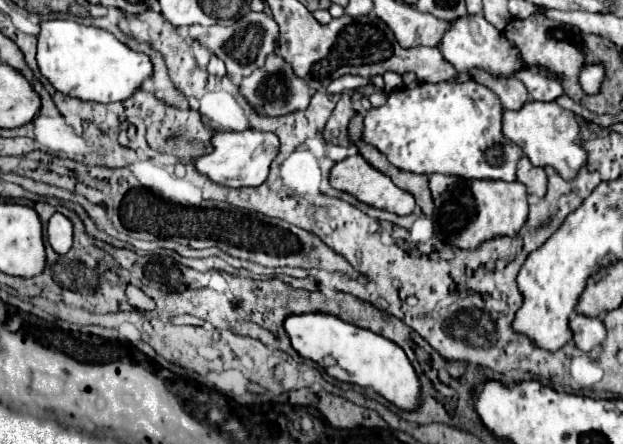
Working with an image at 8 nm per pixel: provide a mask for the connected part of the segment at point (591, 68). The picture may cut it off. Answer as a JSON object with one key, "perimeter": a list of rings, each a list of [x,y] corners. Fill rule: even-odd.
{"perimeter":[[[584,64],[580,68],[578,82],[586,94],[598,94],[602,90],[602,84],[606,80],[606,70],[602,64]]]}

